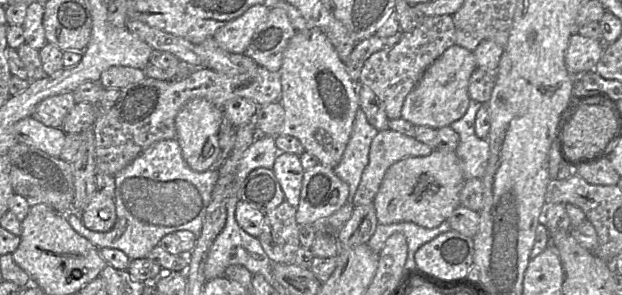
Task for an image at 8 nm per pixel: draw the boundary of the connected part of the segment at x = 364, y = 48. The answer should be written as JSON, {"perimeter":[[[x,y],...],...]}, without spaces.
{"perimeter":[[[398,31],[396,34],[389,37],[378,37],[374,34],[371,37],[356,43],[348,59],[344,61],[344,65],[350,78],[355,83],[359,83],[361,69],[365,61],[373,53],[393,47],[398,43],[403,33],[406,32]]]}

